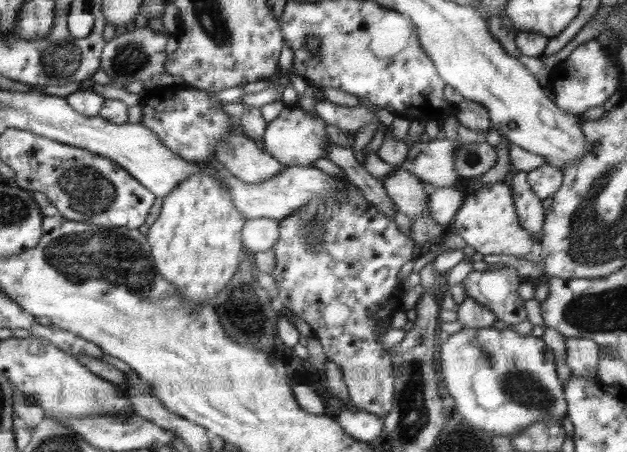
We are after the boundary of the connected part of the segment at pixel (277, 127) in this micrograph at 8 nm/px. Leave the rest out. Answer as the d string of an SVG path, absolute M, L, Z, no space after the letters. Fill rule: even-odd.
M298 104L284 106L280 115L268 123L259 144L265 152L283 163L284 166L310 167L314 165L314 161L326 159L326 147L331 145L326 136L326 125L326 120L316 112L305 111Z

